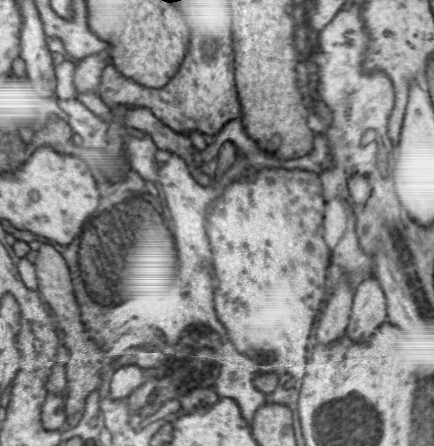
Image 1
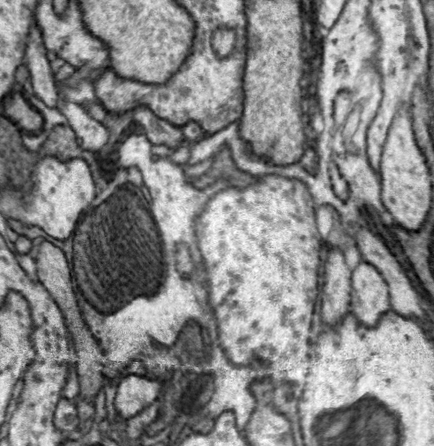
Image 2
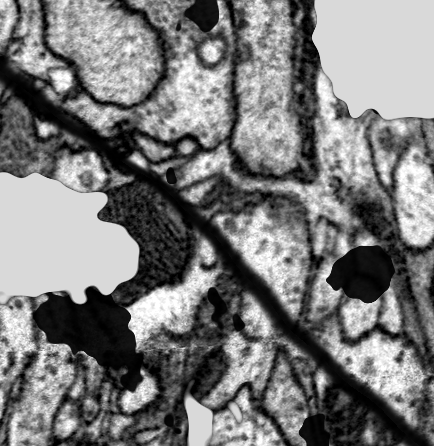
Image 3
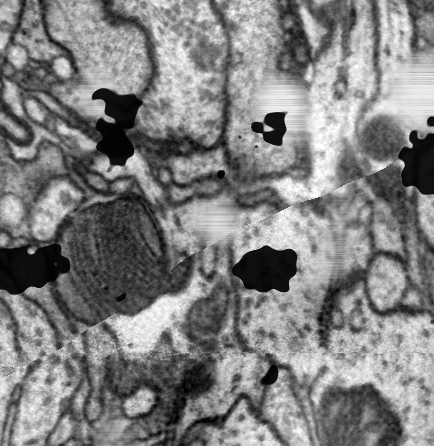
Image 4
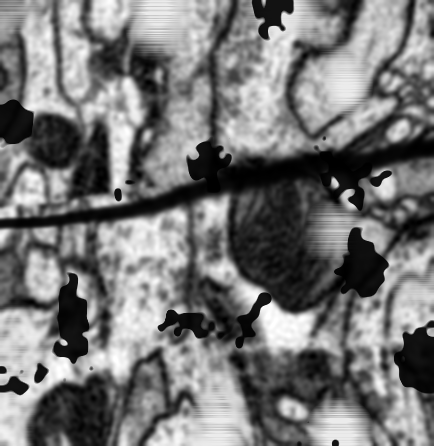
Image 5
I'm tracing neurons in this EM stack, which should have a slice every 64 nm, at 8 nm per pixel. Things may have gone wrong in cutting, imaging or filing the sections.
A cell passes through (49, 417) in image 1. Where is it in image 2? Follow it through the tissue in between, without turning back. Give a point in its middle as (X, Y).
(66, 419)

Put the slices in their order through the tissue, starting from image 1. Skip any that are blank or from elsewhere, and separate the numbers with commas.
1, 2, 3, 4, 5

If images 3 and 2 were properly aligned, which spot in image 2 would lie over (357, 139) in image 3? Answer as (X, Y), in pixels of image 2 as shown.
(350, 134)

